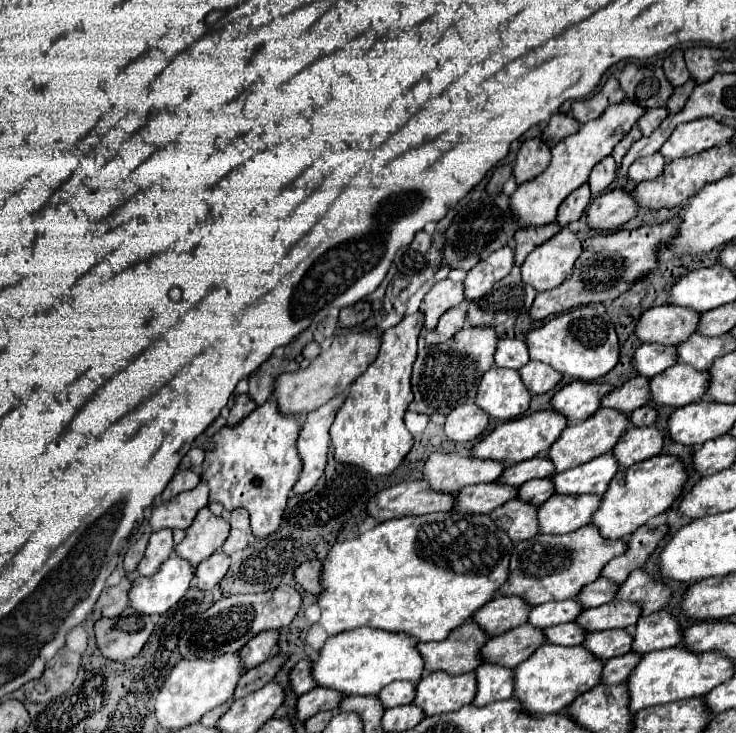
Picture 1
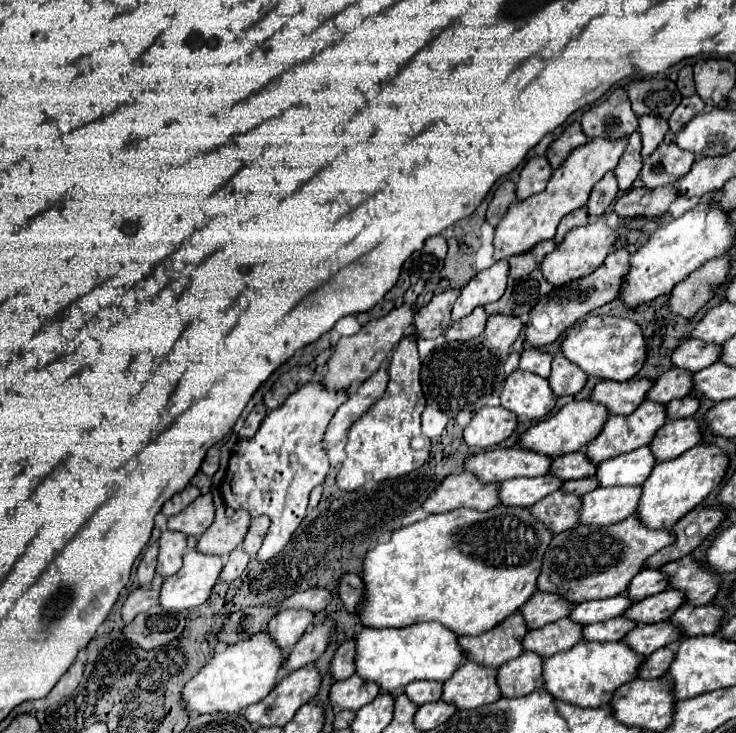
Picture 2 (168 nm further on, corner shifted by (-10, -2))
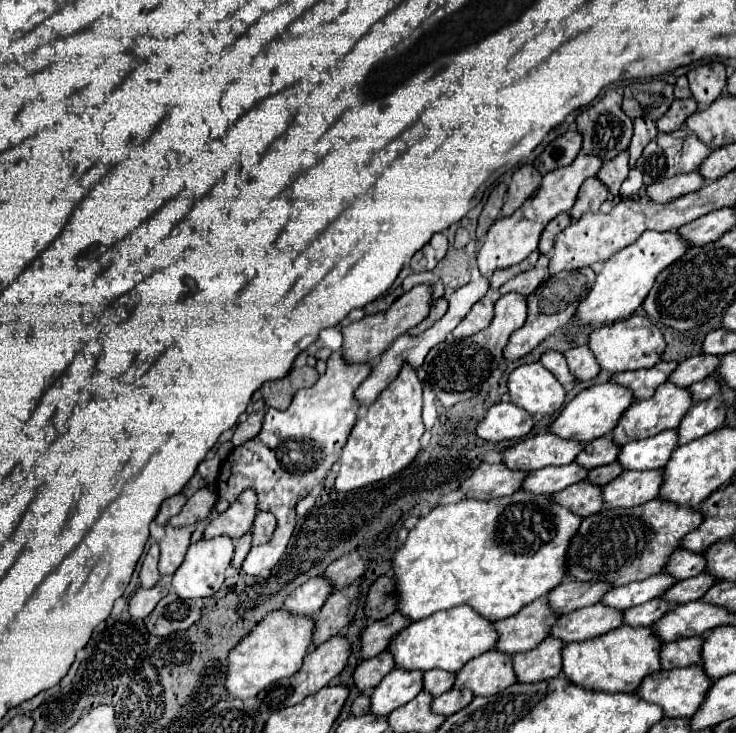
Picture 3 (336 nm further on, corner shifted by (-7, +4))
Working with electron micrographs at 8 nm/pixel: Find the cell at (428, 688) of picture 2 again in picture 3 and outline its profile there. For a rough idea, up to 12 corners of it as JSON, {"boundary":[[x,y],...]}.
{"boundary":[[443,669],[425,673],[425,689],[443,695],[455,683],[455,673]]}

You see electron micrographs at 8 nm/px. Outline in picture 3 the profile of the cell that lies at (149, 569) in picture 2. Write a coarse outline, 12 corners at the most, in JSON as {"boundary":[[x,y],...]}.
{"boundary":[[153,543],[139,571],[141,587],[159,581],[159,545]]}

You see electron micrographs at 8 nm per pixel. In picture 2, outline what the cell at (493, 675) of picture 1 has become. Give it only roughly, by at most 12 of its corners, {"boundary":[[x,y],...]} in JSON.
{"boundary":[[526,651],[498,669],[502,697],[542,687],[542,659]]}

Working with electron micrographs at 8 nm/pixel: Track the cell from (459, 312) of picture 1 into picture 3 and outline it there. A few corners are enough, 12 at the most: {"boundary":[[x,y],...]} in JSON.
{"boundary":[[487,293],[471,307],[453,335],[465,339],[493,319],[499,293]]}

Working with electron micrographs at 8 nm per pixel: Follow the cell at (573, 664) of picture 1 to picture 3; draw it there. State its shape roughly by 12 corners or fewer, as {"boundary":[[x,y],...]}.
{"boundary":[[653,627],[567,643],[575,685],[633,693],[661,669]]}

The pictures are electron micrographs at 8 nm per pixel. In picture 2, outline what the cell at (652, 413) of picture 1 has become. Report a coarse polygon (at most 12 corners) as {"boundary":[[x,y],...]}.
{"boundary":[[696,397],[674,399],[666,405],[668,419],[692,417],[698,409]]}

